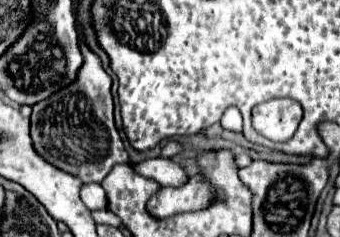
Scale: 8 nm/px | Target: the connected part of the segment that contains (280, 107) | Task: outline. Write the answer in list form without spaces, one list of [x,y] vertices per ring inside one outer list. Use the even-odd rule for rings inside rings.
[[[270,99],[252,109],[252,127],[272,141],[288,141],[300,121],[302,107],[294,99]]]

